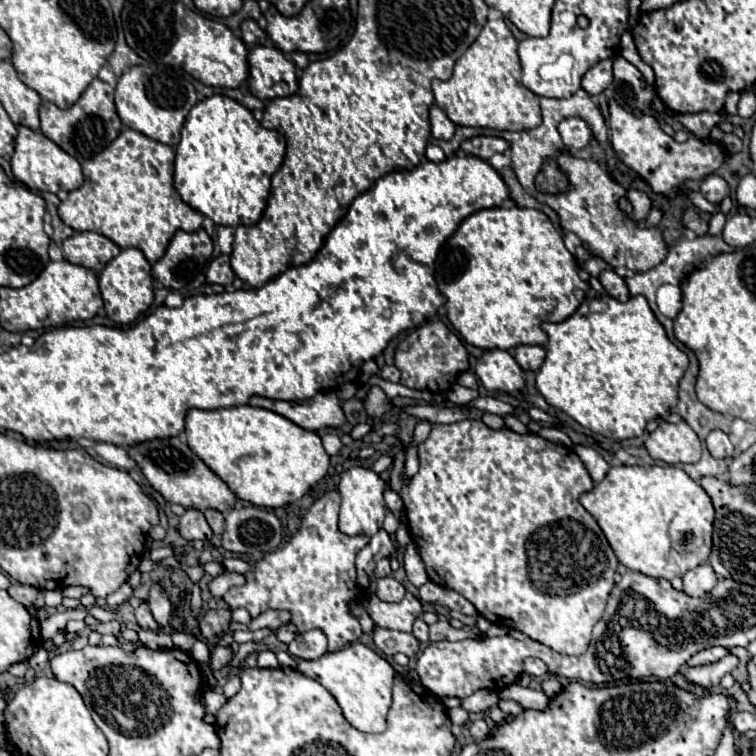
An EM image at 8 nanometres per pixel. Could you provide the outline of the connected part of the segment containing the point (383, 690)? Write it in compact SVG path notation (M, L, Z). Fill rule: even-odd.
M354 643L336 653L326 653L320 659L300 659L296 669L302 675L324 685L324 689L330 691L330 695L340 705L344 719L358 731L382 733L386 729L386 715L392 701L392 679L396 671L384 657L380 657L362 643Z

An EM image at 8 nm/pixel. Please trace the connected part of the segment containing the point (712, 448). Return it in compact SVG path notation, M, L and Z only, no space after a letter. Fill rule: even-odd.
M710 431L706 437L706 447L712 453L712 457L732 457L734 455L734 445L730 437L724 431Z

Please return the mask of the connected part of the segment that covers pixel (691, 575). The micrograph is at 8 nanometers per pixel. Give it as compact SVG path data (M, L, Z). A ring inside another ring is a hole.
M704 563L704 565L688 571L688 573L682 577L682 581L684 581L682 591L684 591L686 595L690 595L690 597L704 597L704 595L708 595L708 593L712 591L712 587L718 583L718 575L714 573L714 569L712 569L708 563Z

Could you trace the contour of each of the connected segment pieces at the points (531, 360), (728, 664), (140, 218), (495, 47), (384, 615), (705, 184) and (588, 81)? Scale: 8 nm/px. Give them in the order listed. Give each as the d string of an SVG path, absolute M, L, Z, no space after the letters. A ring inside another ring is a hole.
M520 345L516 349L514 359L518 361L518 365L522 369L530 369L530 371L538 371L546 359L546 349L544 347L532 347L532 345Z
M726 655L724 659L716 661L716 663L710 663L710 665L702 665L702 667L686 667L682 665L680 667L680 673L694 685L700 685L704 689L710 689L710 687L716 687L720 683L720 679L730 673L734 667L738 665L738 657L734 655Z
M122 129L122 133L94 159L82 165L84 185L68 195L66 201L60 203L58 215L60 219L72 227L74 231L96 231L104 237L112 239L118 247L136 247L144 253L144 257L154 265L166 251L170 239L178 229L194 233L202 229L202 213L194 211L188 203L184 203L174 189L174 151L172 147L154 141L134 129Z
M504 19L488 21L478 39L456 61L454 75L448 81L434 81L436 105L464 127L488 127L498 131L526 131L542 123L538 95L522 85L522 67L518 57L518 41L506 27Z
M406 593L398 603L384 603L376 595L372 595L368 597L364 607L378 627L406 633L412 631L412 623L422 615L422 603L412 593Z
M708 175L708 177L702 181L700 191L702 191L702 195L704 195L708 201L712 201L712 203L722 203L722 199L730 195L730 187L728 187L728 183L726 183L720 175Z
M610 57L610 59L604 59L604 61L596 63L594 67L590 67L590 71L586 71L586 75L582 79L582 87L590 95L602 93L612 83L612 63L614 63L614 59Z

